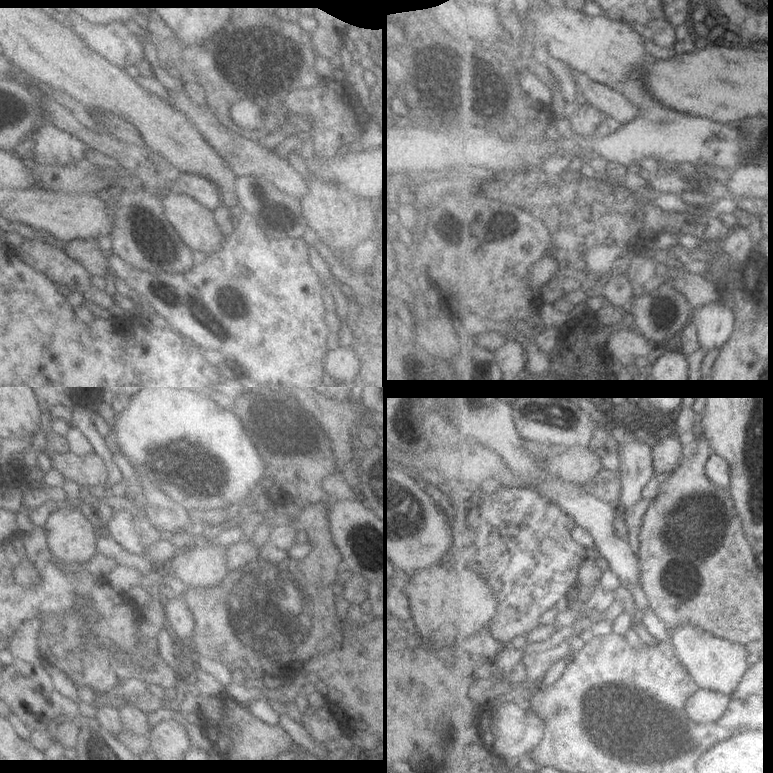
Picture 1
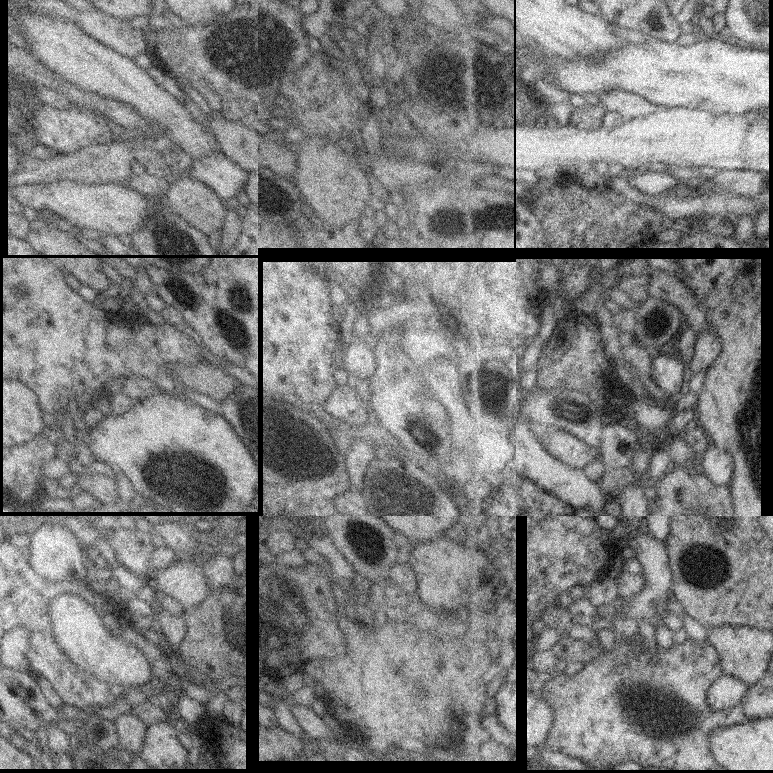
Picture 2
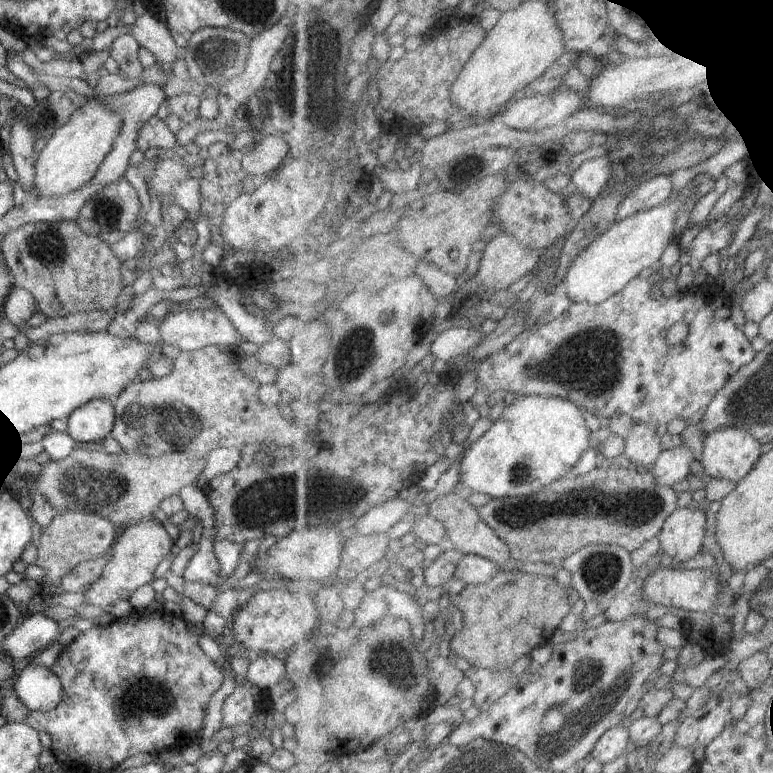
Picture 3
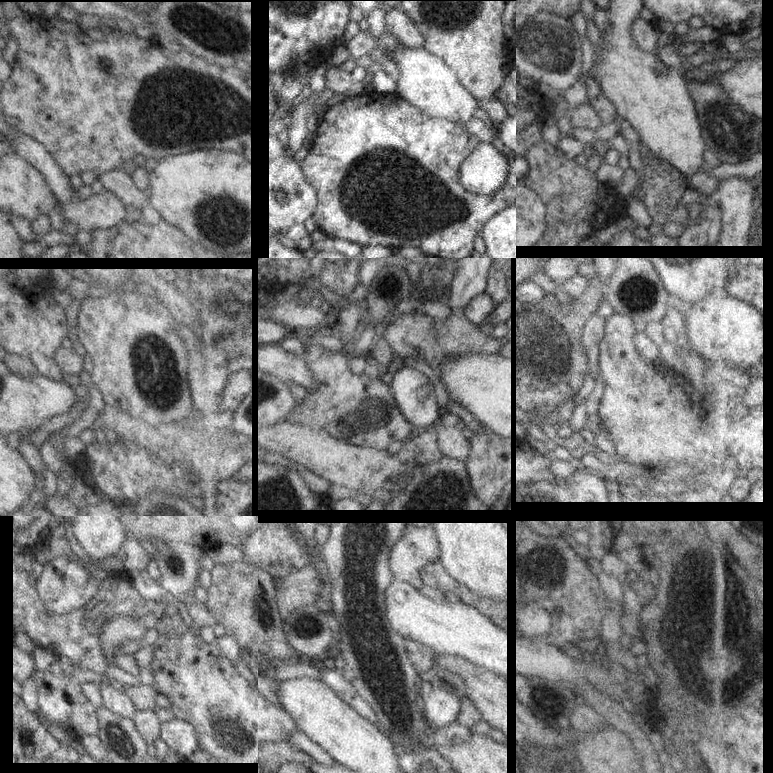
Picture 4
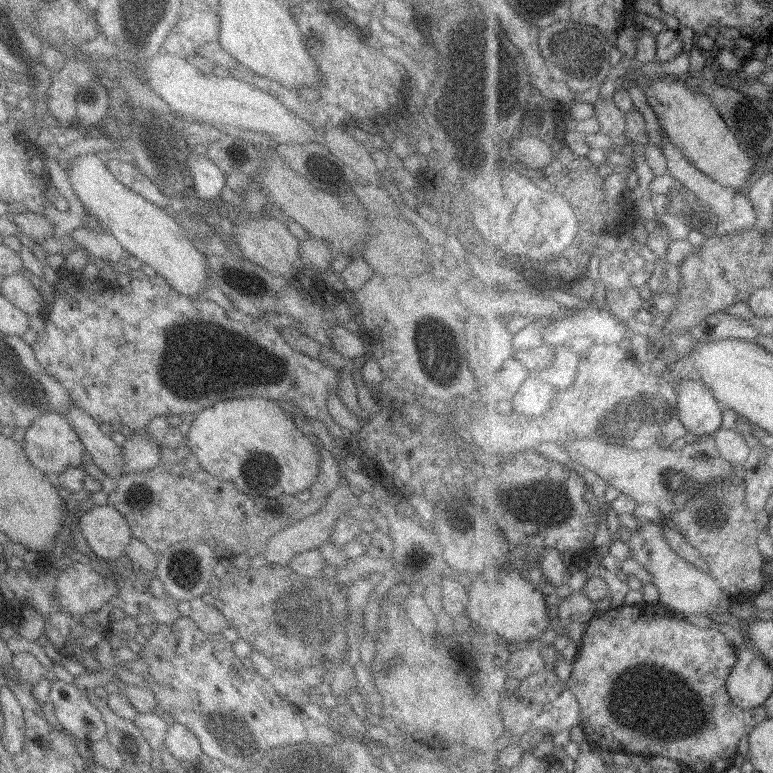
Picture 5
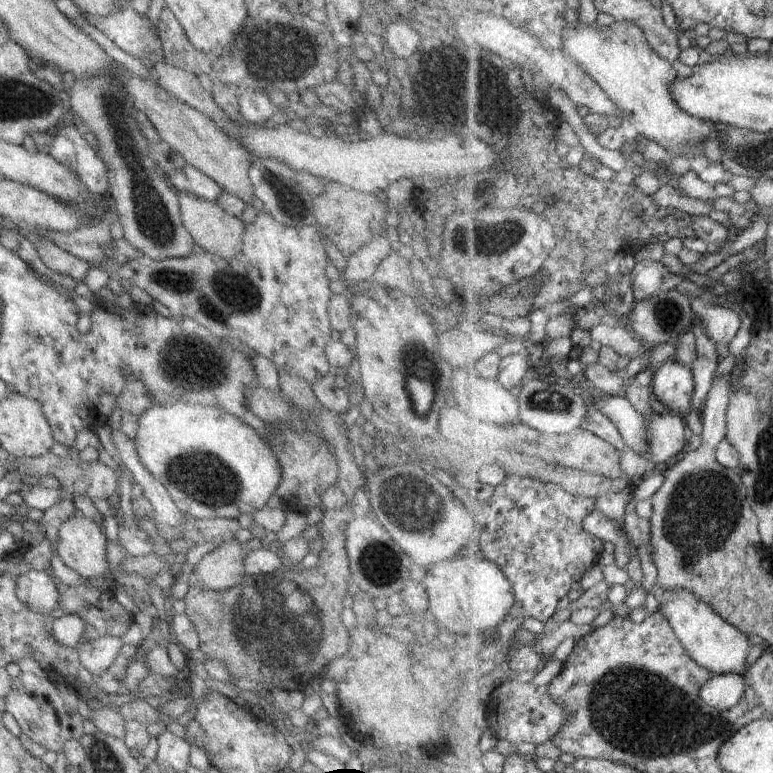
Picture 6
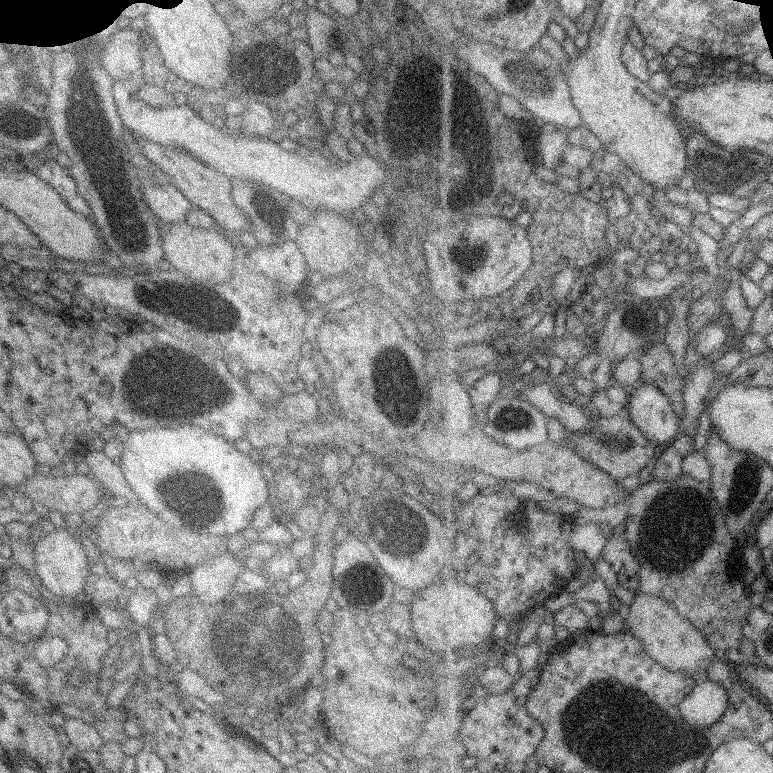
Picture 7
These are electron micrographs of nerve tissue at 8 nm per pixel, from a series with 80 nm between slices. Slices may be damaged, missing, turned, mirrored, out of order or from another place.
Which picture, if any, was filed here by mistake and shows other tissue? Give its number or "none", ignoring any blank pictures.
none

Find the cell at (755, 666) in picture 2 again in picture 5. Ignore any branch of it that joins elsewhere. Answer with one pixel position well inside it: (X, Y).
(685, 589)

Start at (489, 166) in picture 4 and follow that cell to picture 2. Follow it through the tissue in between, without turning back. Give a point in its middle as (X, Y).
(727, 692)

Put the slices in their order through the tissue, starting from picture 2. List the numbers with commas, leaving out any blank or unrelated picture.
2, 1, 6, 7, 4, 5, 3

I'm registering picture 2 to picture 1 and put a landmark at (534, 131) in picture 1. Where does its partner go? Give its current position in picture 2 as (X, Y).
(535, 128)

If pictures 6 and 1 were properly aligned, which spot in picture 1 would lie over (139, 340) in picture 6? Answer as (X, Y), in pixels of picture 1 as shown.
(134, 347)

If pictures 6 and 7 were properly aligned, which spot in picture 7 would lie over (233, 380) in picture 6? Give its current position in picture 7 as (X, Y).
(209, 400)

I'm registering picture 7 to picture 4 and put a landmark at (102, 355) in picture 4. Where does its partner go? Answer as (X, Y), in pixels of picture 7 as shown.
(342, 364)

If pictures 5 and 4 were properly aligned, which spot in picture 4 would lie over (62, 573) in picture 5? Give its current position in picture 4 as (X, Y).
(56, 568)

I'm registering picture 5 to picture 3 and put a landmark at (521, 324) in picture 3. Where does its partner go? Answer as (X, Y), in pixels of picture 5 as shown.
(270, 320)

